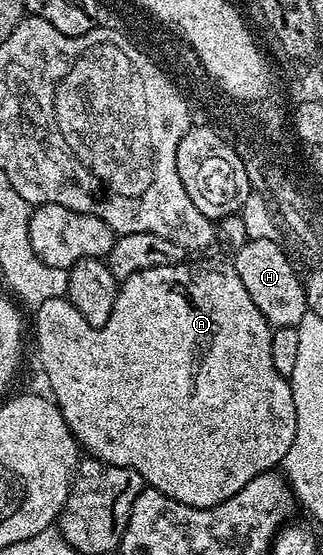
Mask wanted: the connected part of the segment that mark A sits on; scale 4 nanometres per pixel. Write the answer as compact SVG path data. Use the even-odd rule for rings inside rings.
M227 260L195 261L189 265L184 263L169 267L149 267L149 271L137 271L137 275L129 275L129 279L122 281L119 286L109 323L105 323L100 329L90 325L66 296L45 299L33 309L35 349L39 352L39 365L47 376L47 385L51 388L50 396L58 405L76 441L90 456L122 469L137 471L144 483L169 495L169 499L177 499L177 503L204 509L225 503L225 499L237 495L237 491L241 491L241 487L245 487L249 479L257 479L257 475L272 472L276 467L282 466L289 447L293 447L293 435L297 435L297 407L293 407L290 380L280 375L277 367L273 367L272 327L265 315L257 311L253 299L249 299L249 291L245 291L241 284L234 264Z

